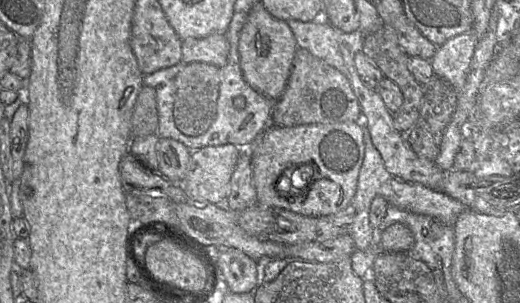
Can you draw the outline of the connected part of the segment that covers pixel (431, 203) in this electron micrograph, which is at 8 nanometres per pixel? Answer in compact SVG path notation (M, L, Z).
M364 143L364 159L358 174L356 192L351 202L354 210L354 220L348 228L348 233L354 241L355 248L359 251L365 251L376 243L378 230L373 228L369 222L370 205L376 196L383 197L388 205L427 215L448 225L454 225L458 216L467 208L457 199L440 190L428 188L420 183L408 183L399 178L394 178L386 170L381 155L373 143Z

